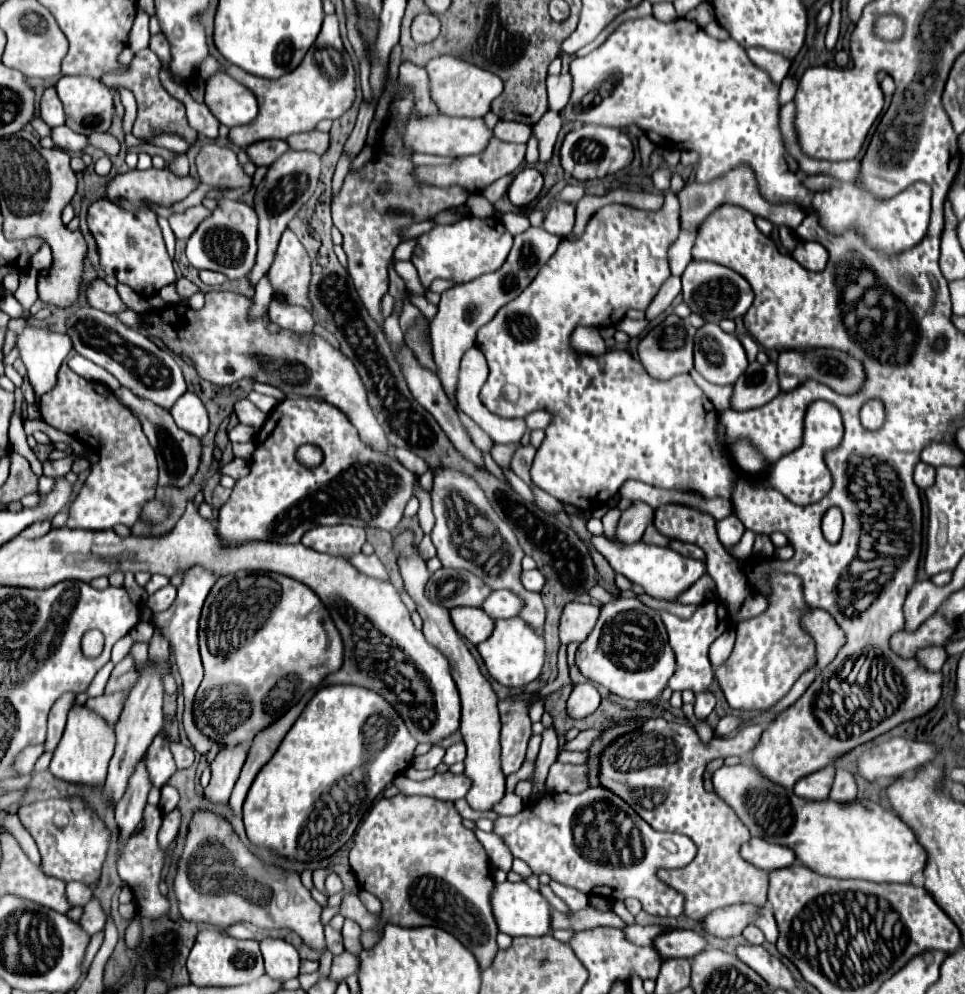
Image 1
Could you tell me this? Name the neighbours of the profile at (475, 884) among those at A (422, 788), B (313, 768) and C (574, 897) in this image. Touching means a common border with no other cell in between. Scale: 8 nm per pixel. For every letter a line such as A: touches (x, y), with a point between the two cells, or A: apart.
A: touches (427, 796)
B: touches (365, 816)
C: apart

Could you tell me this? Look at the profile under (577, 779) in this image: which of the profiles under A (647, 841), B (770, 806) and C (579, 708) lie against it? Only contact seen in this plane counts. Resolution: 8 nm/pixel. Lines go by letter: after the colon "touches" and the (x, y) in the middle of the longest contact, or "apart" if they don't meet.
A: touches (568, 792)
B: apart
C: apart

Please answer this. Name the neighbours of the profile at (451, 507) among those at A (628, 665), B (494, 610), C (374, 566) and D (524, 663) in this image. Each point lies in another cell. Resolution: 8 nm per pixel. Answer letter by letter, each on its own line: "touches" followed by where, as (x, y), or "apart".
A: apart
B: touches (512, 592)
C: apart
D: touches (529, 626)

